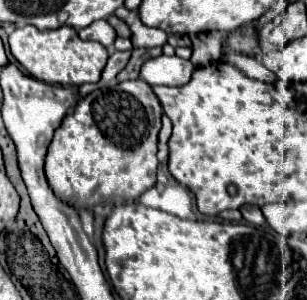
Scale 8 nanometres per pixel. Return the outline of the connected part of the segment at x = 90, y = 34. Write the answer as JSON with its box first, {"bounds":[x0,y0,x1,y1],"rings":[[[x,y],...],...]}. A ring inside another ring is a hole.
{"bounds":[77,20,115,48],"rings":[[[105,20],[93,22],[91,26],[81,28],[77,34],[79,34],[81,40],[95,40],[95,42],[101,42],[105,48],[111,48],[111,46],[113,46],[113,40],[115,40],[115,30],[113,30]]]}

